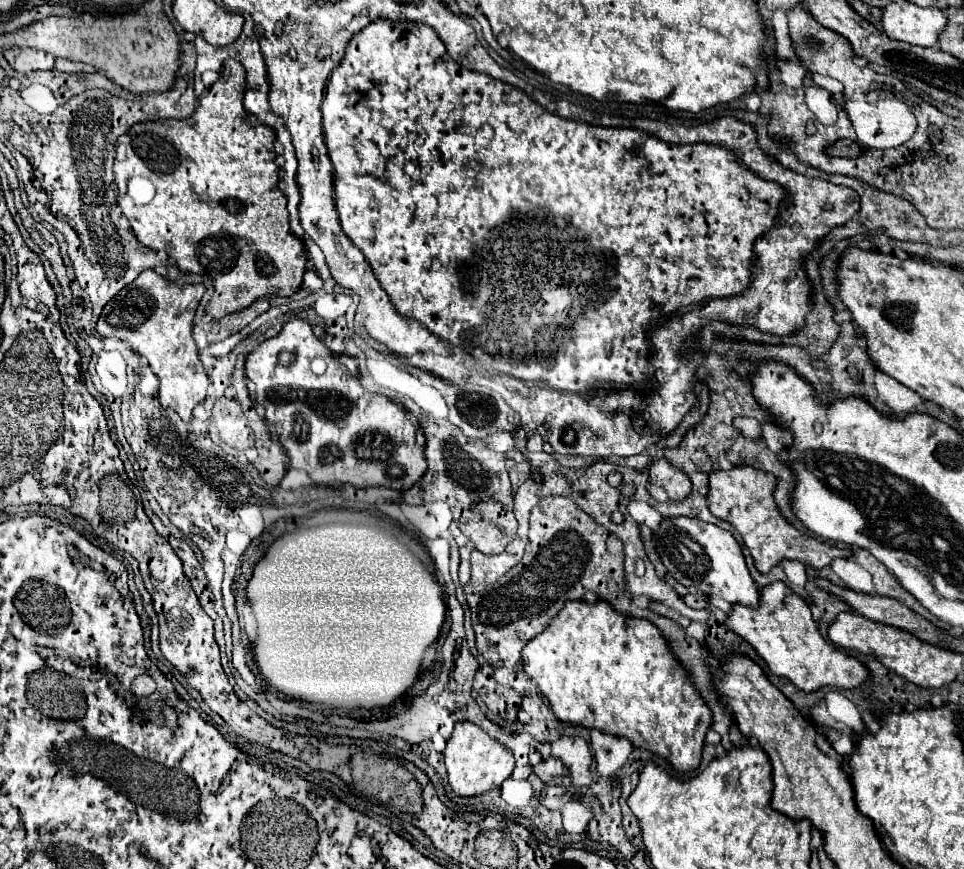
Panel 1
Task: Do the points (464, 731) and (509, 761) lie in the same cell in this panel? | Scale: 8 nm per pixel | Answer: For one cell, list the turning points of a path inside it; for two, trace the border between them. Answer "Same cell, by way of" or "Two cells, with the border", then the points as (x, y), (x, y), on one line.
Same cell, by way of (487, 741)

